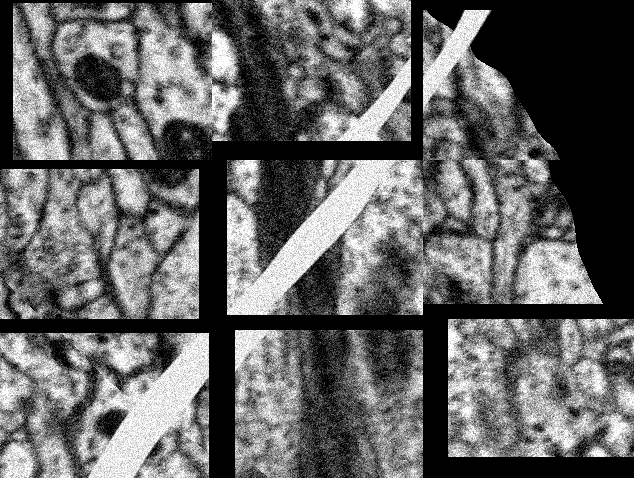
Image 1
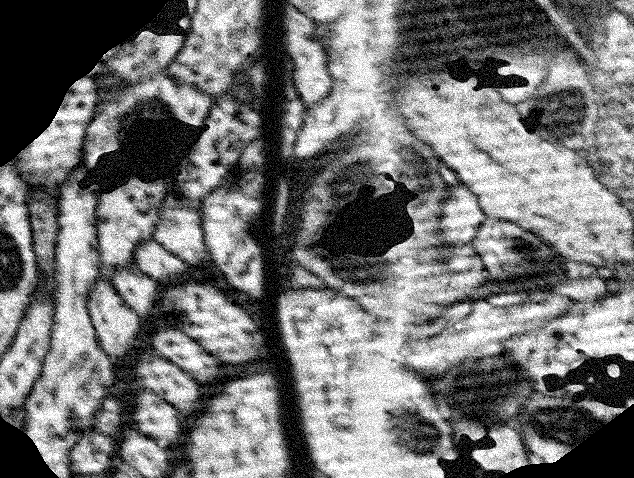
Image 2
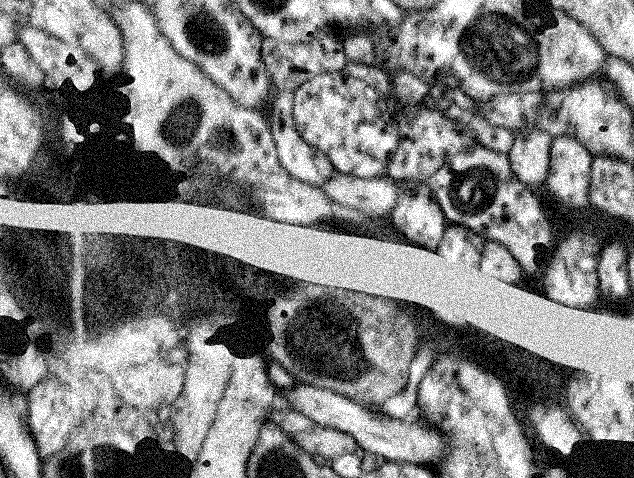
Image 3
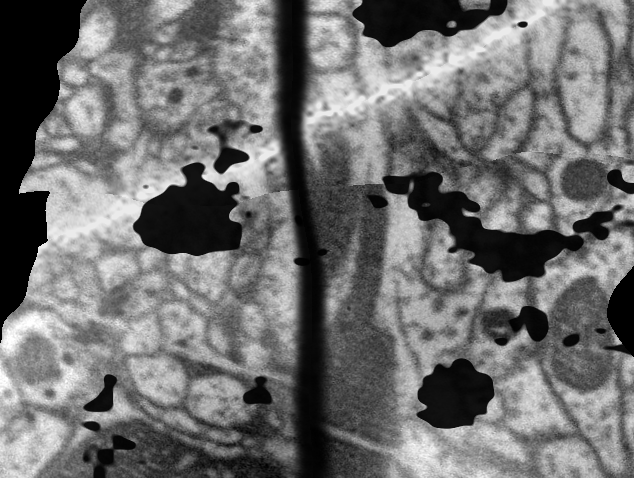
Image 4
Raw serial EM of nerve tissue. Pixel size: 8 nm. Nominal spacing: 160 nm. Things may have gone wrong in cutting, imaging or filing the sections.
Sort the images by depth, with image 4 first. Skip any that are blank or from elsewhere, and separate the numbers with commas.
4, 1, 3, 2

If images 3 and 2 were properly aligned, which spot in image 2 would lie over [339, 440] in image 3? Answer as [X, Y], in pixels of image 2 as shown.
[452, 281]

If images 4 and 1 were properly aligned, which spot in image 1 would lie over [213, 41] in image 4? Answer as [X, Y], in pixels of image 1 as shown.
[451, 140]

